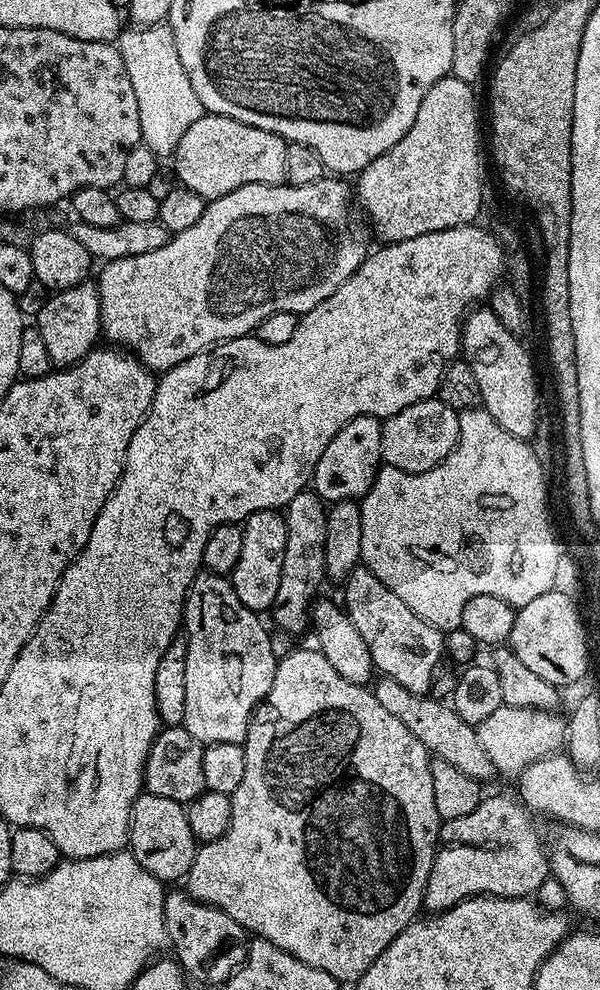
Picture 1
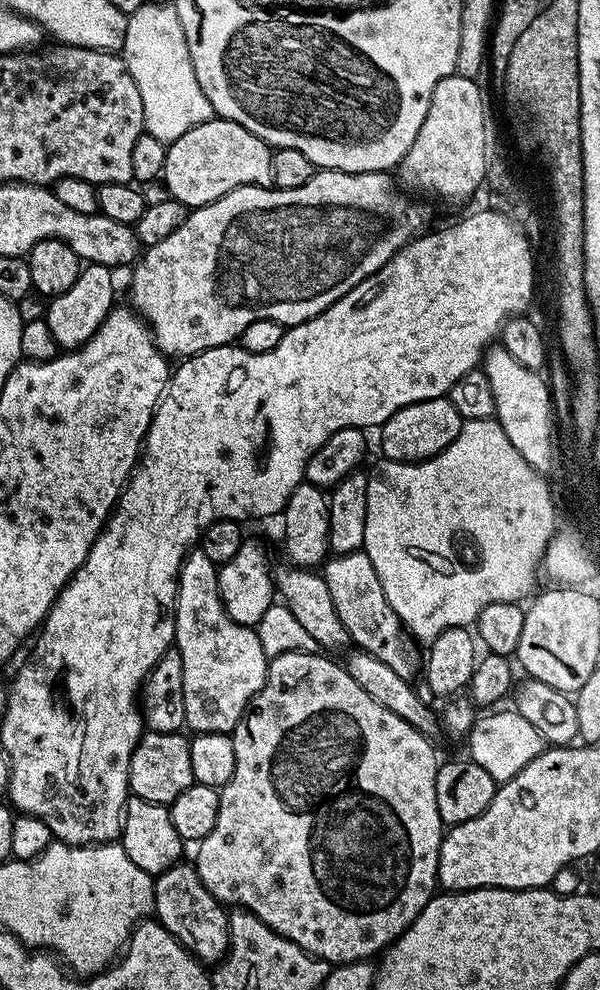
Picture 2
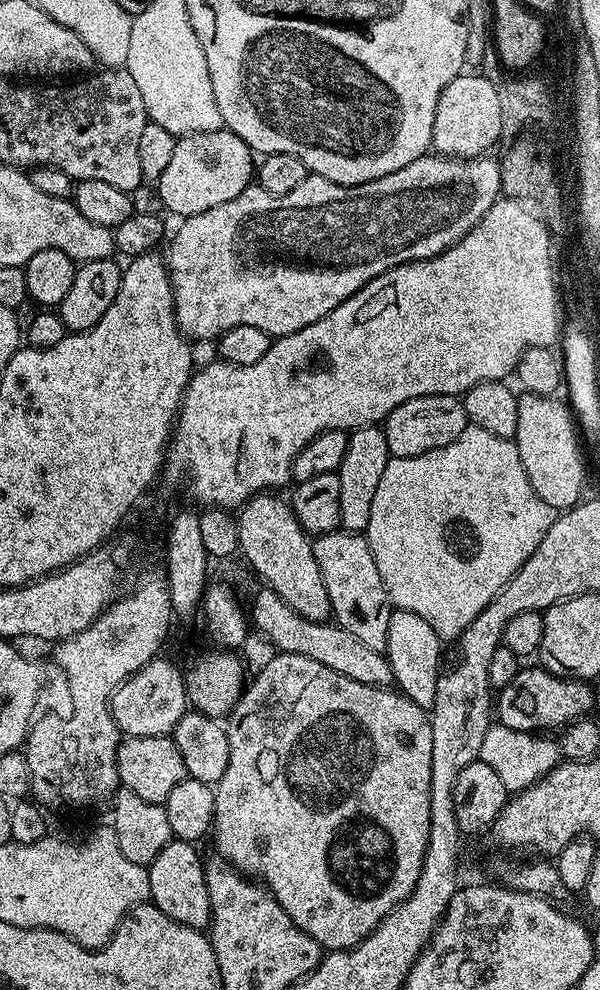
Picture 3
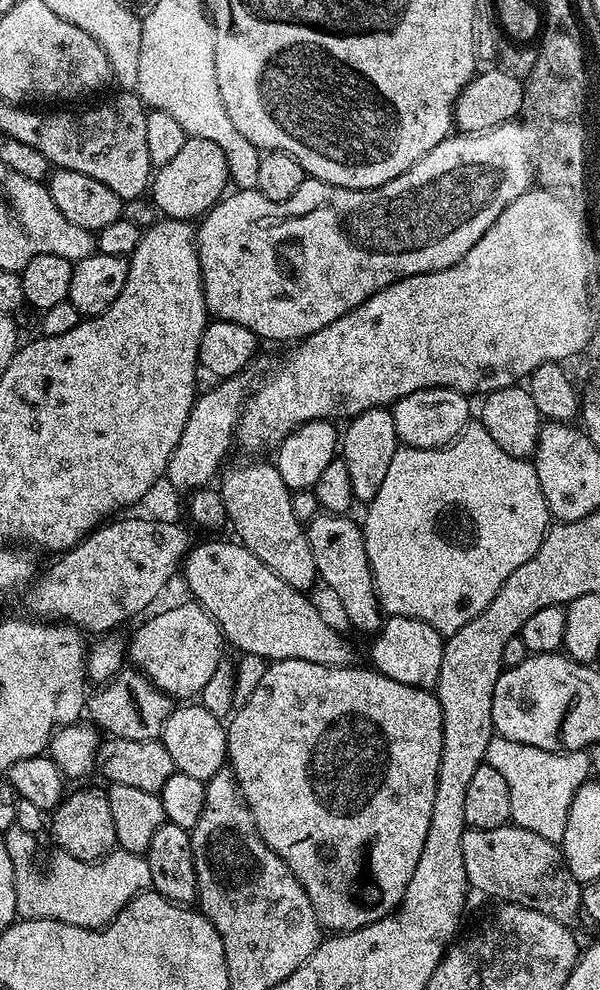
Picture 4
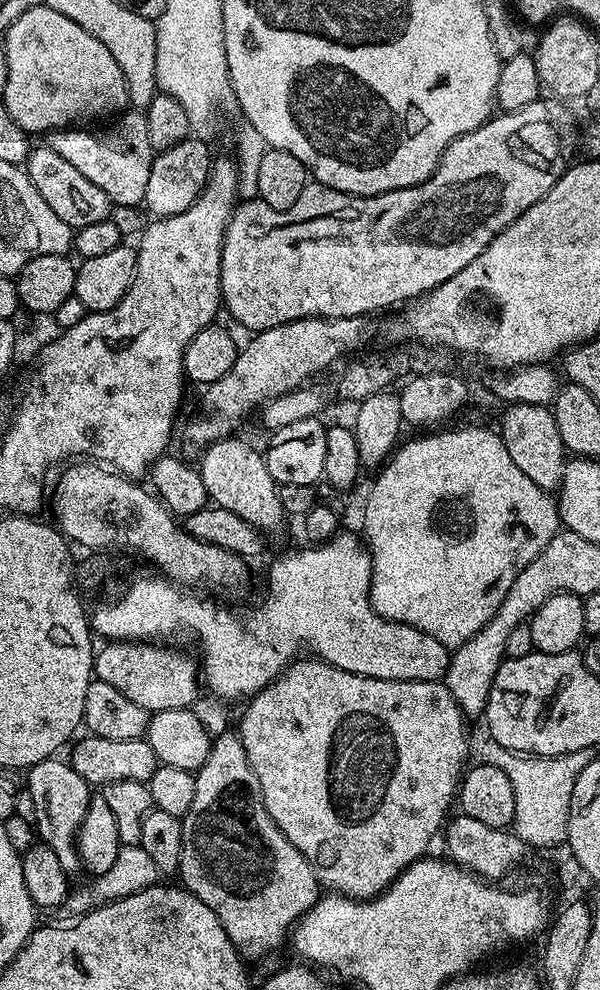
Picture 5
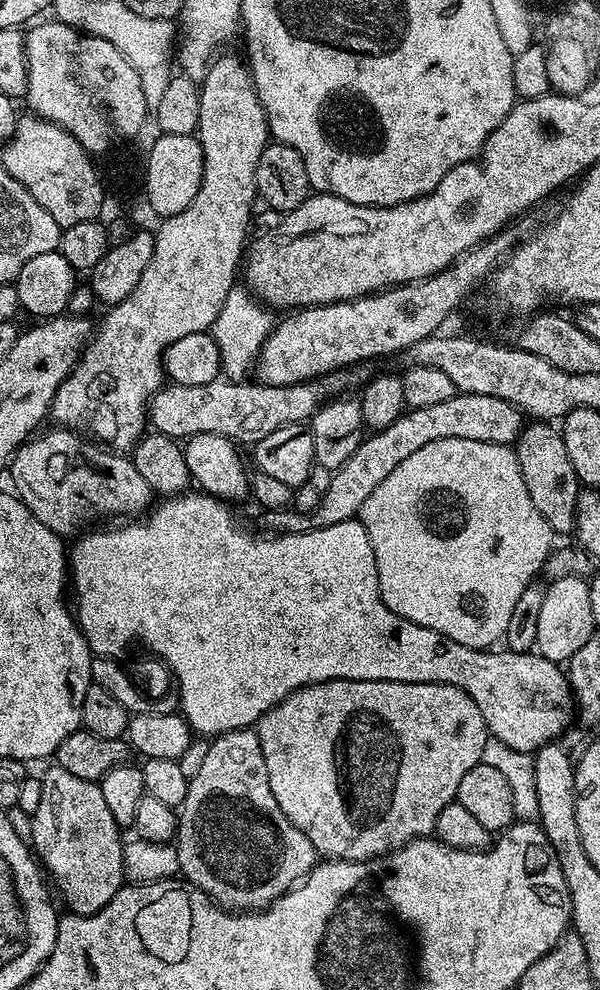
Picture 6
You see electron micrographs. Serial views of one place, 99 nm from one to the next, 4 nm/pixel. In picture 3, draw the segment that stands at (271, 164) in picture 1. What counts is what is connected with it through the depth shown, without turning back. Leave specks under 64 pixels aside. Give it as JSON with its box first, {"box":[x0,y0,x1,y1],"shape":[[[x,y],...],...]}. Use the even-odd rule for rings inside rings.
{"box":[158,127,254,218],"shape":[[[222,127],[216,132],[199,132],[179,137],[174,146],[174,155],[166,170],[162,170],[158,189],[165,209],[179,218],[197,216],[222,202],[238,198],[254,180],[254,153],[238,134]]]}

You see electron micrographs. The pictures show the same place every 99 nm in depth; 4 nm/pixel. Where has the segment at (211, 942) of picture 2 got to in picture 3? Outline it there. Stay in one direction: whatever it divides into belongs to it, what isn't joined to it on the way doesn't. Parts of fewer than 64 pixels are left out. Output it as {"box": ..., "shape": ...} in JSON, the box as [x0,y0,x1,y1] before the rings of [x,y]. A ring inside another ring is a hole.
{"box":[147,840,212,928],"shape":[[[173,840],[164,847],[162,854],[147,865],[150,878],[150,900],[166,914],[166,918],[174,918],[174,922],[182,922],[182,926],[199,928],[209,927],[212,919],[210,910],[210,894],[204,877],[205,861],[200,860],[200,852],[195,843],[187,840]]]}

